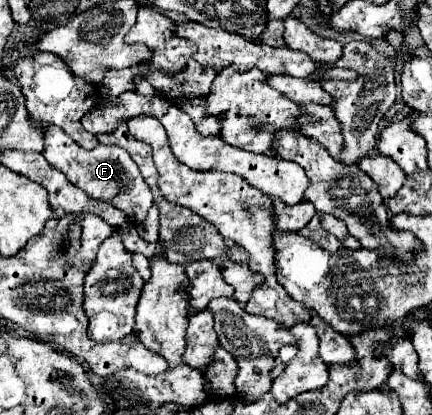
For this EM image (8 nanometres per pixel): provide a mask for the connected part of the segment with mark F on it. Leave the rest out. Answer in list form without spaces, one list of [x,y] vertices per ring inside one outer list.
[[[49,125],[45,129],[45,159],[55,169],[63,171],[65,177],[83,189],[87,195],[93,195],[93,199],[105,199],[107,203],[113,203],[119,211],[123,211],[129,219],[129,223],[143,223],[147,217],[147,211],[153,203],[153,195],[149,191],[149,185],[145,179],[141,179],[141,171],[137,163],[131,159],[131,155],[119,147],[119,145],[103,145],[99,143],[95,149],[83,149],[79,147],[65,131],[61,131],[55,125]]]

